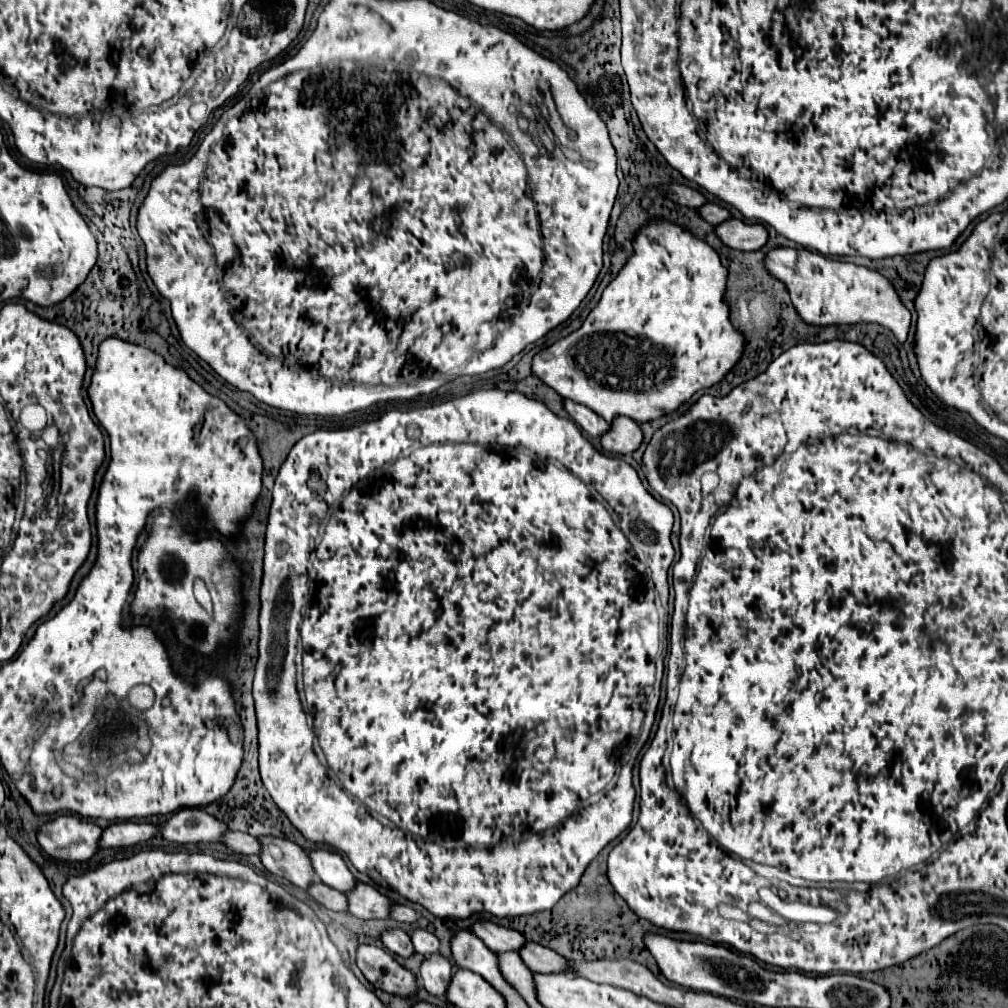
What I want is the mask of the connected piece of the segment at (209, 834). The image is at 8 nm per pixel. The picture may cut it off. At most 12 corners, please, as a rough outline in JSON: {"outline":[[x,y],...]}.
{"outline":[[201,809],[163,823],[163,839],[217,843],[229,827]]}

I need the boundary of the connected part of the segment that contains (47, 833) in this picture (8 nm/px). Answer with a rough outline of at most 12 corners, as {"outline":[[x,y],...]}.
{"outline":[[59,815],[37,841],[53,859],[89,861],[103,827]]}

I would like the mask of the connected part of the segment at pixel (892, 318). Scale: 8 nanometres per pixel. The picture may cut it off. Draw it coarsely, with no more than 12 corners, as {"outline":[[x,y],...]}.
{"outline":[[809,249],[769,251],[809,325],[879,323],[911,313],[875,269]]}

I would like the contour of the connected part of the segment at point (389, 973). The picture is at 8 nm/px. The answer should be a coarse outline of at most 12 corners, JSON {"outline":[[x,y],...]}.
{"outline":[[357,947],[357,967],[391,995],[419,993],[415,975],[379,947]]}

